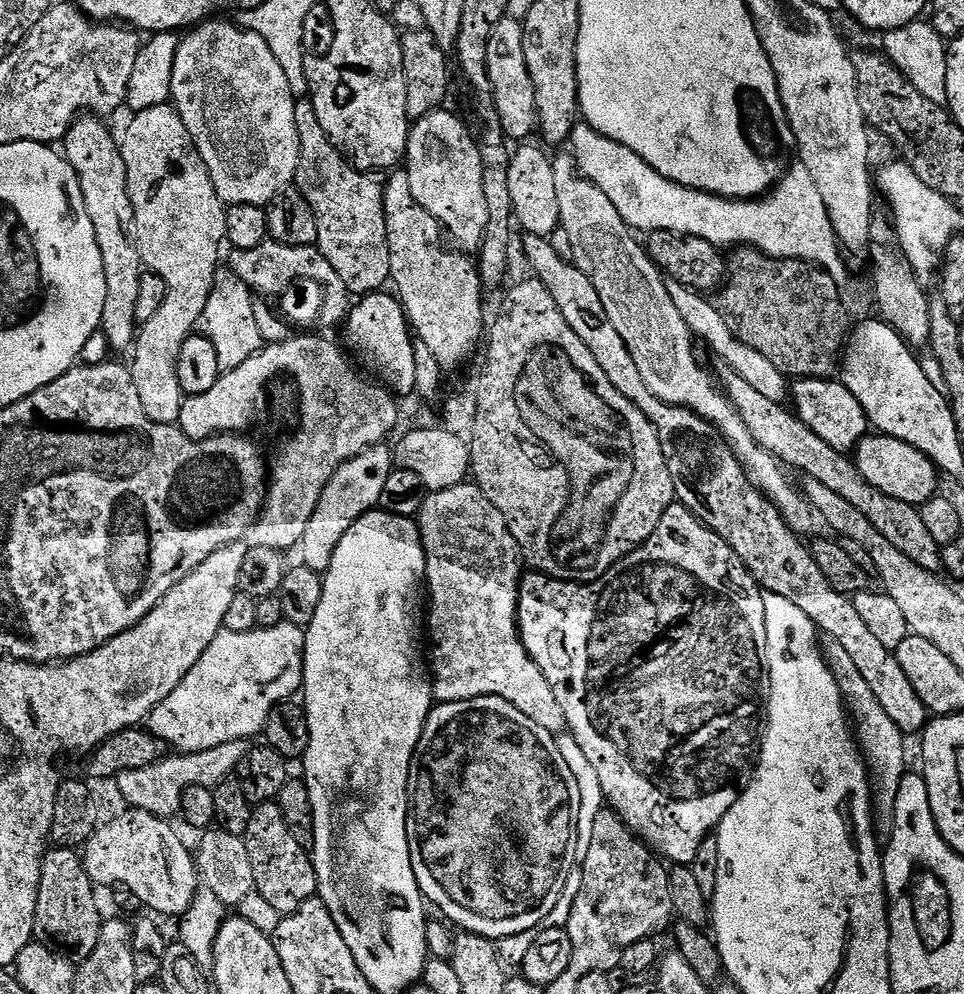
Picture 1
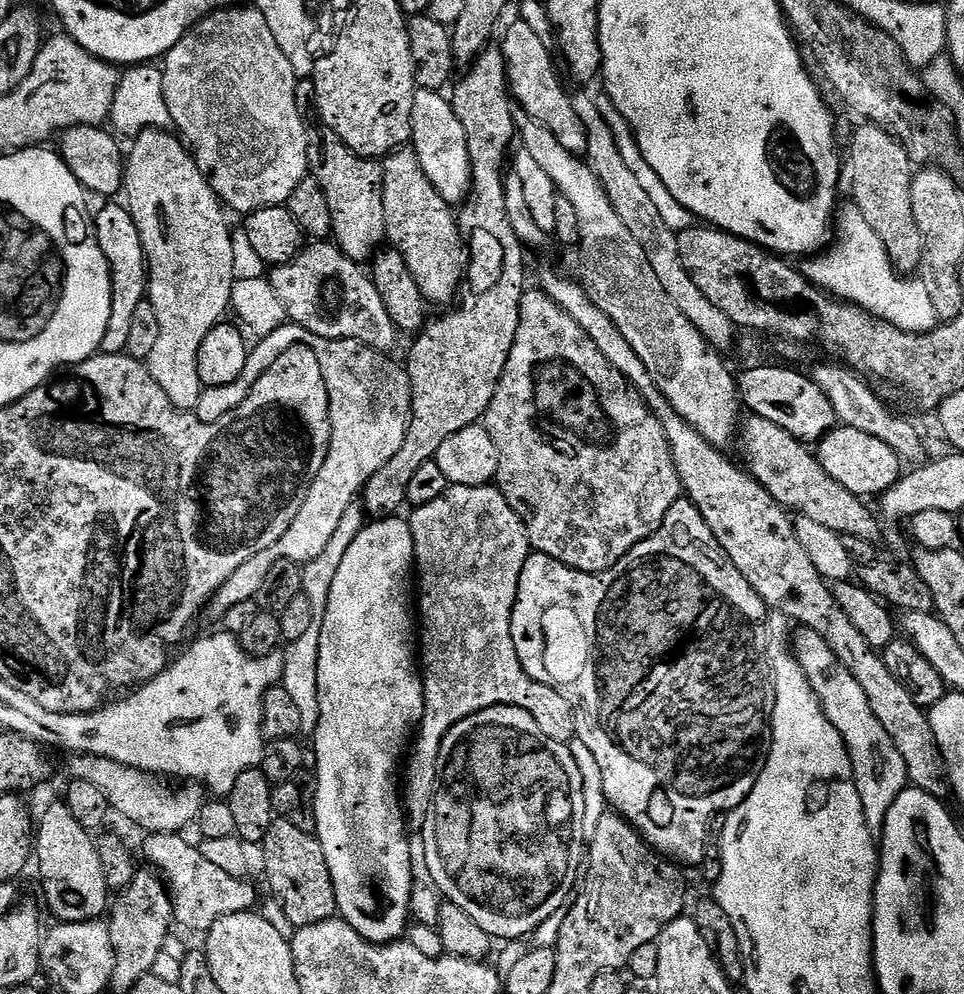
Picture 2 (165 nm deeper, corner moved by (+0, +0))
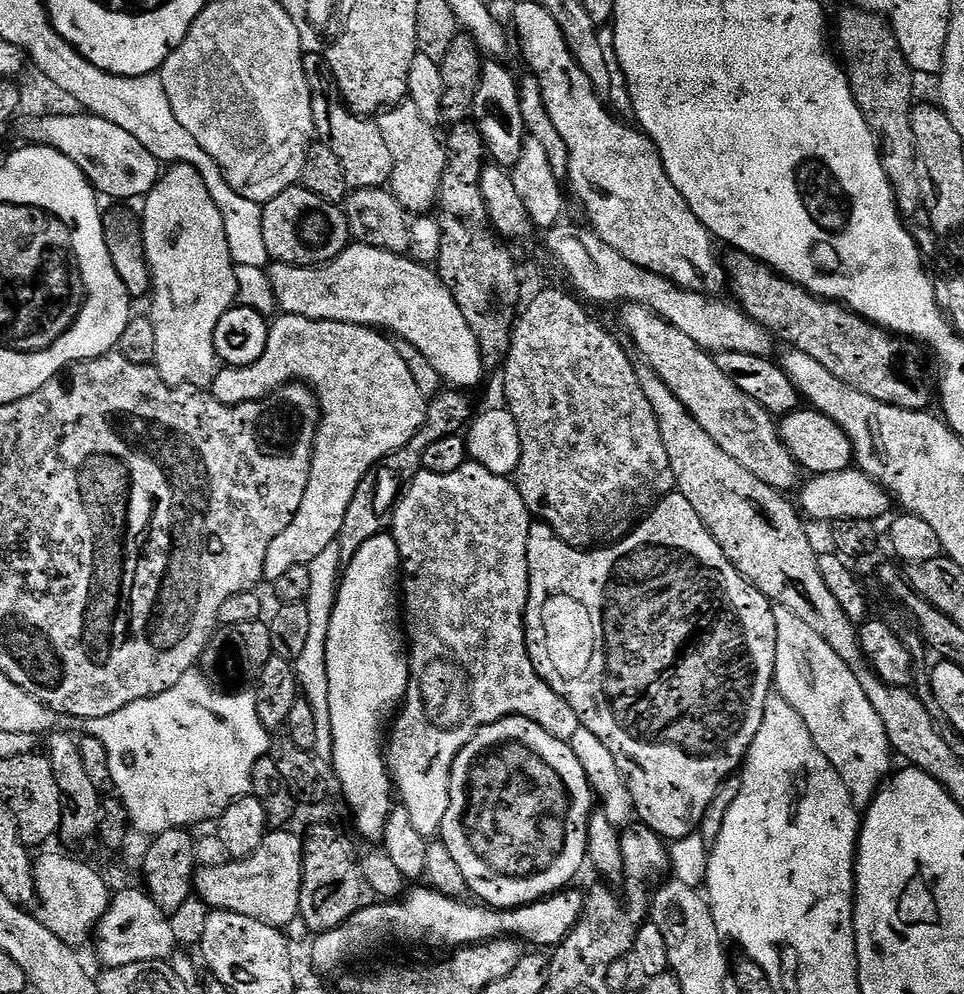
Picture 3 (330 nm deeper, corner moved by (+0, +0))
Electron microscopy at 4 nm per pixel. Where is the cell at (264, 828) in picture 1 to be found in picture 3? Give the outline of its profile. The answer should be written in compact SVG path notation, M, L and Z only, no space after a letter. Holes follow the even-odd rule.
M320 824L304 840L304 863L306 871L299 919L306 922L309 933L333 932L340 925L347 924L361 907L362 879L357 861L352 861L352 856L348 853L348 848L344 845L344 840L340 837L339 832L328 824Z

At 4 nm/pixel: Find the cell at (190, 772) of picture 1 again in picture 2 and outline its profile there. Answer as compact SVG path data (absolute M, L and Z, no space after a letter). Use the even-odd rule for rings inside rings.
M75 753L68 758L66 768L72 780L93 783L107 796L109 806L125 813L129 819L143 826L151 835L158 833L179 833L186 825L199 819L201 807L206 802L203 785L188 782L181 785L178 792L171 783L152 772L140 771L136 767L124 766L100 755ZM169 784L169 785L168 785ZM172 786L172 787L171 787Z

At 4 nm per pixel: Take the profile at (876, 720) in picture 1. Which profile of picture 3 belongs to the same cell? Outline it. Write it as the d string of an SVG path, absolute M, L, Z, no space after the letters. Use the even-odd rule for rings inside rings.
M780 610L776 613L776 625L778 638L776 639L775 691L796 712L817 750L839 774L856 810L867 811L873 797L889 777L890 764L892 760L894 761L885 728L874 708L870 706L870 700L858 686L852 671L842 662L842 658L838 658L838 654L834 654L834 650L830 650L830 646L826 646L826 642L822 642L822 638L818 638L818 634L814 634L814 630L810 630L810 626L806 626L806 622L802 622L800 618L794 618L794 614Z

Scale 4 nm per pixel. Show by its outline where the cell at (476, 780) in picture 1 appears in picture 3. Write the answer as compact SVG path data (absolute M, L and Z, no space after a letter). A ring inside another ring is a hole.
M514 716L484 728L458 754L452 767L450 806L446 806L446 818L442 818L442 826L438 836L446 846L446 850L450 850L450 858L454 858L454 862L458 862L458 870L462 870L462 878L466 878L469 893L477 901L497 910L523 908L535 905L537 900L543 900L567 889L569 887L567 884L579 874L580 867L585 867L588 854L588 819L591 818L593 811L594 793L588 784L586 770L582 770L582 762L578 762L578 758L574 758L571 743L554 738L534 722Z

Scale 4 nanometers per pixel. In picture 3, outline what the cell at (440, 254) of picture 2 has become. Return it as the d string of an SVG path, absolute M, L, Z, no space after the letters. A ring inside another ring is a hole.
M405 102L391 110L385 111L378 120L382 130L382 138L386 138L386 146L390 150L392 159L392 179L390 181L390 191L396 197L396 201L404 207L405 213L428 212L433 207L437 207L440 199L440 187L444 181L444 171L448 168L447 147L436 137L436 128L427 124L418 110L410 102Z

